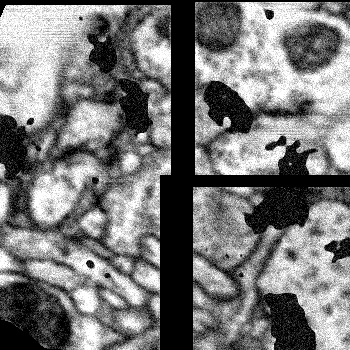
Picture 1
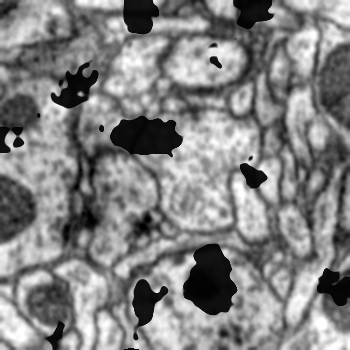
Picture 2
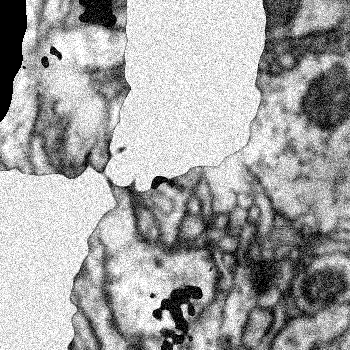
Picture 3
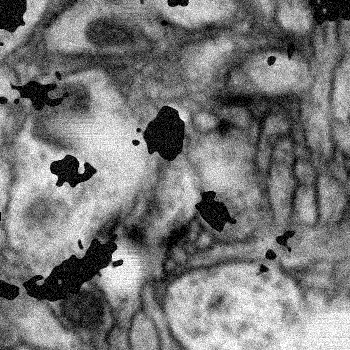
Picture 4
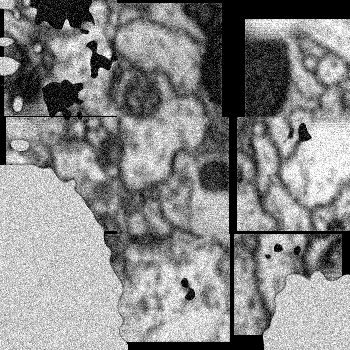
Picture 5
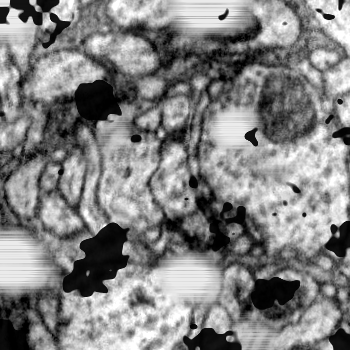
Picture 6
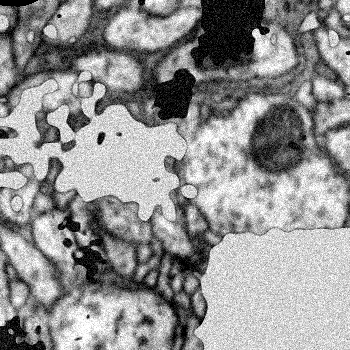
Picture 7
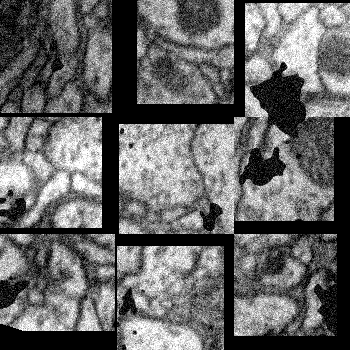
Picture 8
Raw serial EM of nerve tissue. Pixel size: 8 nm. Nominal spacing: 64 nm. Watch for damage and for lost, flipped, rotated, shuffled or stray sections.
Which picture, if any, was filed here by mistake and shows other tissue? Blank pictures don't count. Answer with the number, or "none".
5

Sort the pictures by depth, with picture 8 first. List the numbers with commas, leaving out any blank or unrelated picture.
8, 2, 1, 4, 6, 7, 3

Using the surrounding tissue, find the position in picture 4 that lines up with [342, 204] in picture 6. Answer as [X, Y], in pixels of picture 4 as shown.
[14, 212]

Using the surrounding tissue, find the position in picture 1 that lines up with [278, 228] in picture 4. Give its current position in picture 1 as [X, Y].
[224, 277]

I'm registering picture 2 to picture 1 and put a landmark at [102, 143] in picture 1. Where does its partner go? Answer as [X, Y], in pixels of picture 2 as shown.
[162, 74]

